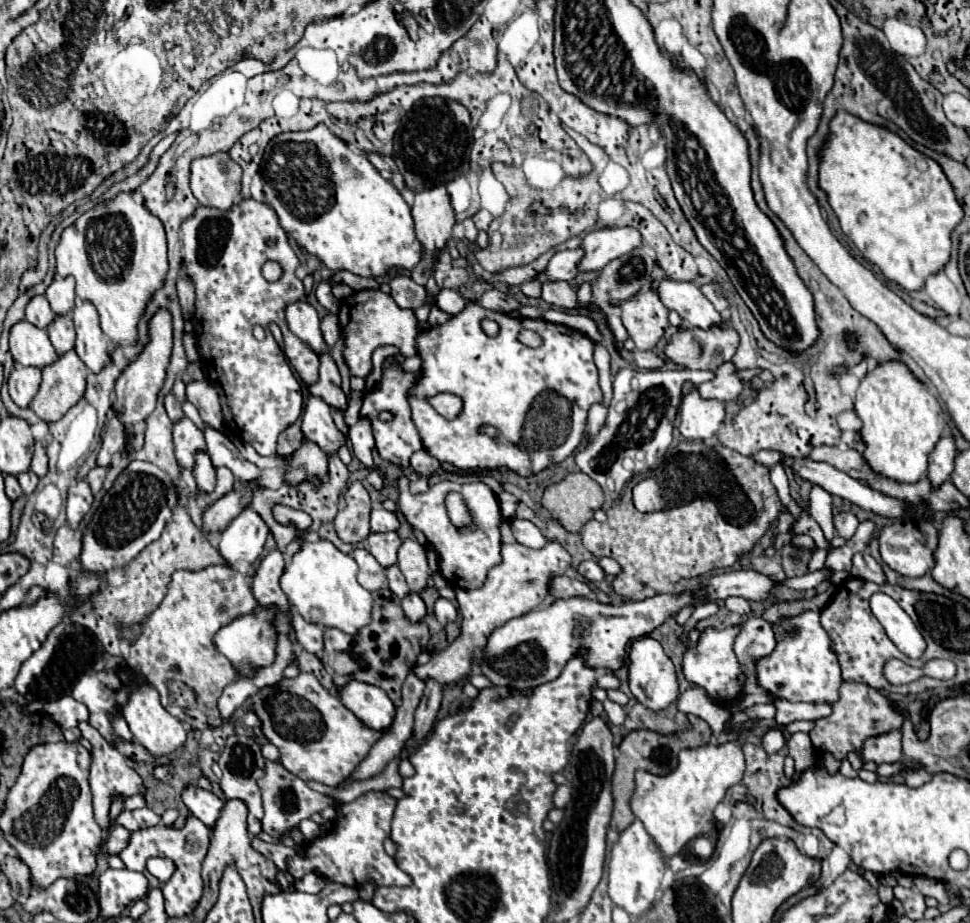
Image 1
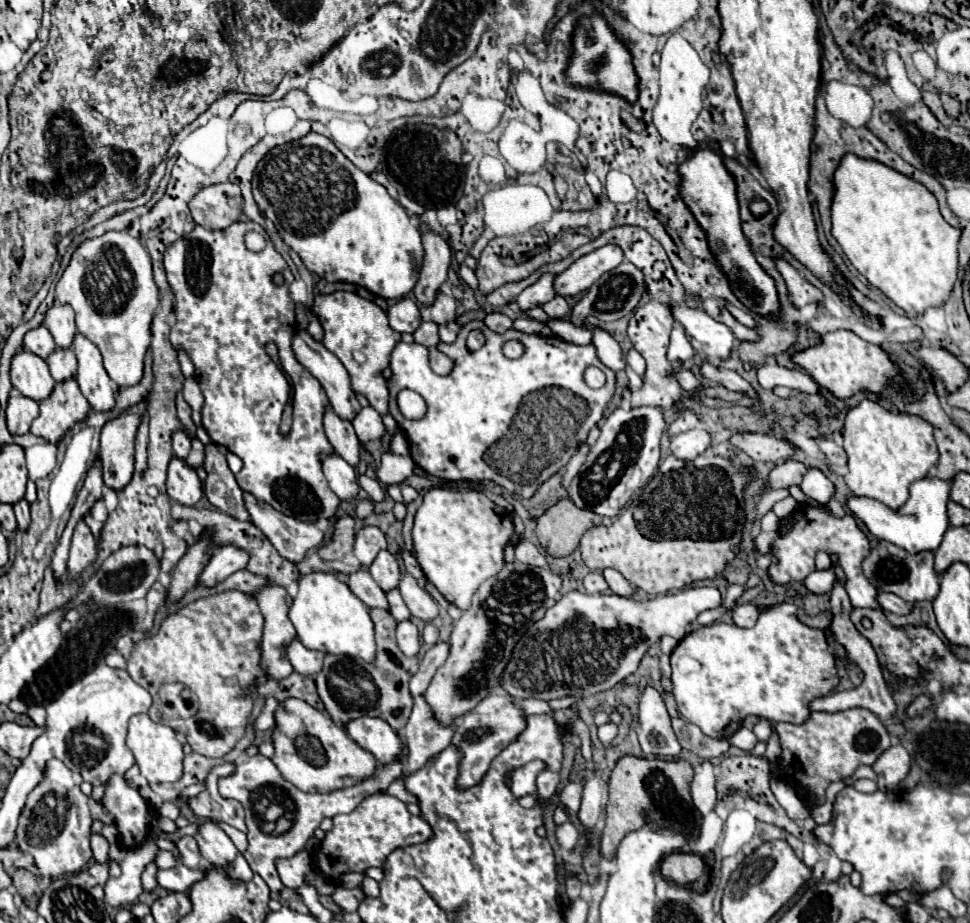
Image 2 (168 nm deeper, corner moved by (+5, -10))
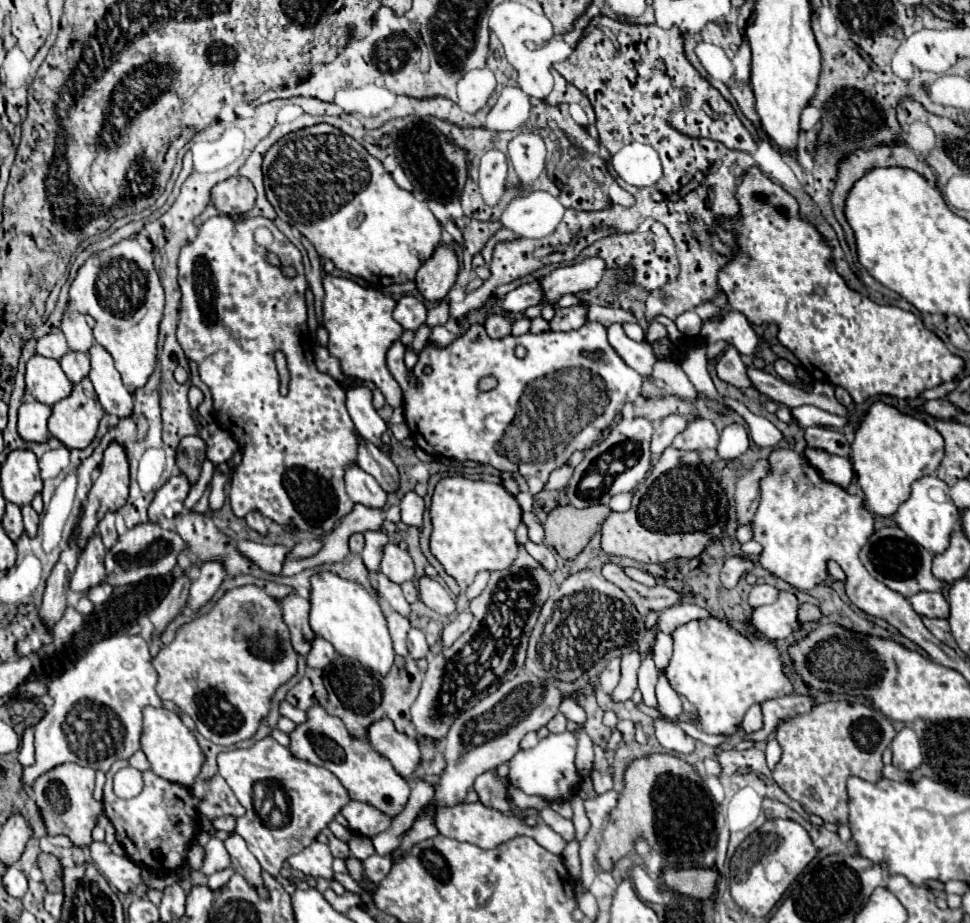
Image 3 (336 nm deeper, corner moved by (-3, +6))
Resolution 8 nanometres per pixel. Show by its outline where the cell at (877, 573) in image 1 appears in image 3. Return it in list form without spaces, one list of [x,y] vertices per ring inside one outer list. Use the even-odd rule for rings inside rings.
[[[918,592],[912,594],[908,600],[920,616],[948,618],[948,602],[942,592]]]

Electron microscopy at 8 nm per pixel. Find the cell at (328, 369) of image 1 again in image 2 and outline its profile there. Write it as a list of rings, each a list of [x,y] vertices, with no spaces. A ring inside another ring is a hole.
[[[328,408],[324,416],[324,428],[326,428],[326,436],[330,444],[334,446],[336,454],[356,468],[360,462],[360,442],[356,438],[352,424],[348,420],[340,420],[334,414],[334,410]]]

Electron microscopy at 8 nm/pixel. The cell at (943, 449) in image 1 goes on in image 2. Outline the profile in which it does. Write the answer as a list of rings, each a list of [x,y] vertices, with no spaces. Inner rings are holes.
[[[922,478],[918,482],[912,484],[910,488],[910,498],[908,502],[900,508],[900,510],[890,510],[884,504],[870,500],[870,498],[858,498],[852,496],[848,500],[848,510],[860,518],[868,530],[886,542],[896,544],[898,548],[904,548],[906,552],[934,552],[940,542],[944,532],[948,530],[950,522],[946,516],[946,504],[948,504],[948,492],[950,492],[950,484],[944,480],[936,480],[936,478]]]

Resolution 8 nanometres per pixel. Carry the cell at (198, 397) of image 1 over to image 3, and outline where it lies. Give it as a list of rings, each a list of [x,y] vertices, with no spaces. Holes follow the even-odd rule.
[[[252,510],[252,512],[248,512],[248,514],[246,514],[246,522],[248,522],[248,526],[250,526],[250,528],[254,528],[256,532],[260,532],[260,534],[266,534],[264,518],[262,518],[262,514],[260,514],[258,510]]]

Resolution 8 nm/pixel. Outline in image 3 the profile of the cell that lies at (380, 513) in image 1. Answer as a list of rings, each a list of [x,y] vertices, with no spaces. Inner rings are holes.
[[[366,530],[364,532],[366,544],[362,550],[362,560],[370,574],[376,574],[380,570],[380,560],[382,560],[382,550],[388,544],[388,536],[384,530]]]

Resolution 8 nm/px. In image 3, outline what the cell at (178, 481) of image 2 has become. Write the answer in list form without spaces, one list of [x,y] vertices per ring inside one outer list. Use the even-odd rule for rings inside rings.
[[[178,472],[176,476],[172,476],[158,492],[154,502],[148,508],[148,516],[150,522],[154,522],[156,514],[166,514],[166,516],[174,516],[176,512],[184,512],[184,500],[188,496],[192,488],[192,482],[186,478],[184,472]]]

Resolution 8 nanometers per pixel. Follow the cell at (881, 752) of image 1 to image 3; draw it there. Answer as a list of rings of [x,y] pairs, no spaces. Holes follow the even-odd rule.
[[[908,726],[902,728],[894,736],[890,748],[892,748],[892,754],[894,754],[892,766],[902,770],[902,772],[912,772],[914,768],[918,768],[924,762],[921,744],[918,742],[914,730],[908,728]]]

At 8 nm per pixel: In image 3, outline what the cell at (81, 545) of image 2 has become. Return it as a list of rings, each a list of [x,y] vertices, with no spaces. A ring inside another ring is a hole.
[[[94,532],[88,538],[88,544],[84,550],[80,550],[78,564],[70,582],[70,588],[74,592],[88,592],[92,586],[98,586],[104,582],[104,554],[106,548],[102,544],[100,532]]]

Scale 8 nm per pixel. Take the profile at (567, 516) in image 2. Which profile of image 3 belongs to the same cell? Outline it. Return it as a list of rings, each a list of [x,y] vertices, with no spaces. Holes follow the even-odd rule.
[[[572,504],[556,506],[548,512],[544,522],[546,544],[554,546],[562,558],[570,560],[582,552],[608,514],[610,508],[604,504],[594,504],[584,510],[578,510]]]

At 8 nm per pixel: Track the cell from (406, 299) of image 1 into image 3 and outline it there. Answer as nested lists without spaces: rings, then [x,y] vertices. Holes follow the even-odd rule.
[[[404,294],[394,308],[394,318],[400,322],[406,330],[418,330],[420,324],[426,322],[426,306],[420,298]]]

